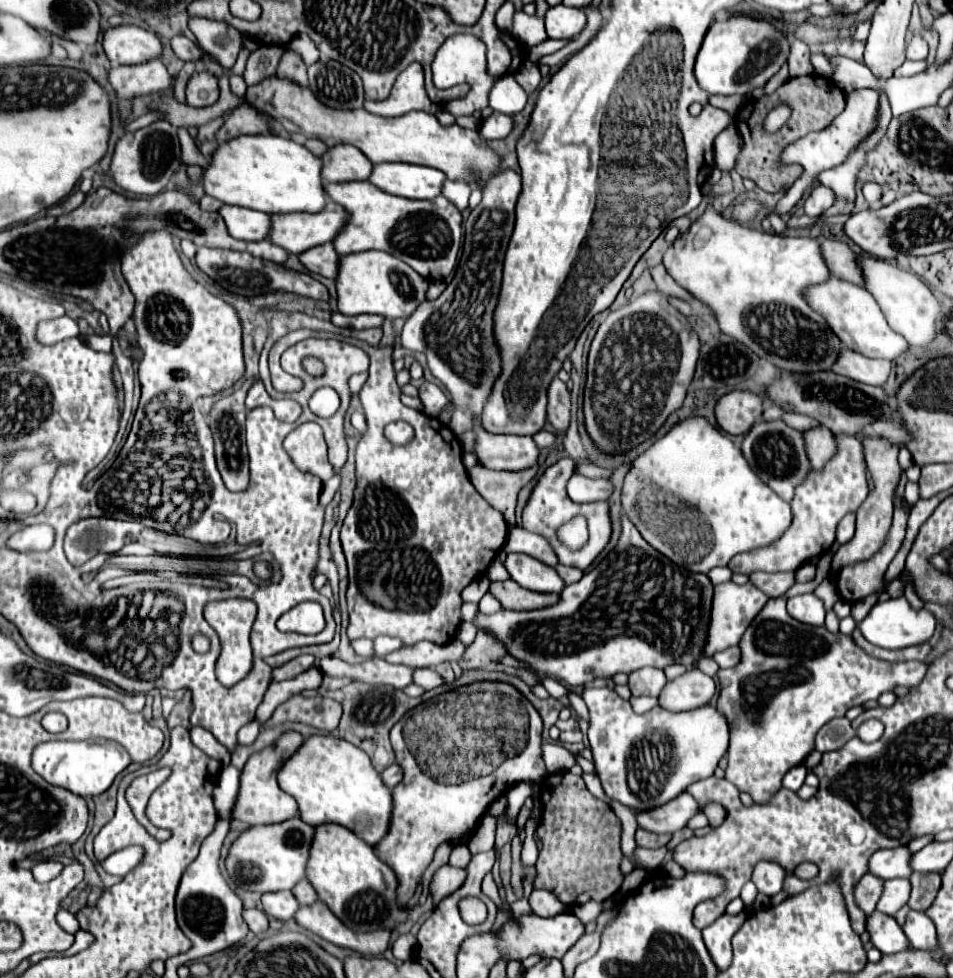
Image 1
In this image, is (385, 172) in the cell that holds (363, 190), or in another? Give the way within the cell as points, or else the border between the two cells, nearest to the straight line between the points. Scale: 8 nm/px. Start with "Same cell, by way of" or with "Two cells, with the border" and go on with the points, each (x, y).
Two cells, with the border (368, 180), (372, 185), (375, 185), (382, 191), (386, 191), (386, 193), (413, 200), (434, 199), (434, 197), (438, 197), (441, 194)

